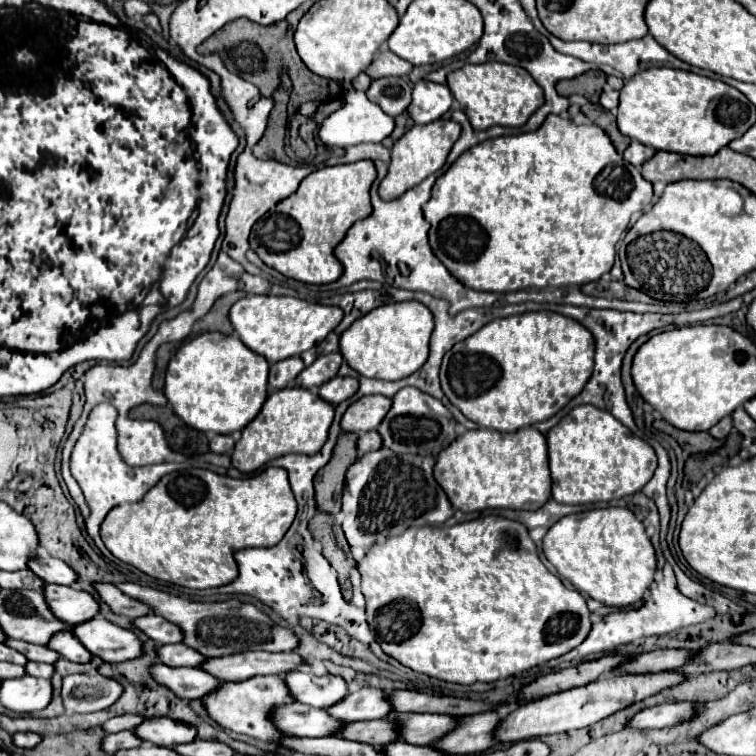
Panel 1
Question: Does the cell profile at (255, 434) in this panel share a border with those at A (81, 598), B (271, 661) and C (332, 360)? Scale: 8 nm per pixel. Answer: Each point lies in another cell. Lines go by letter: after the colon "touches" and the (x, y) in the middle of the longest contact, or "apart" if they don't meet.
A: apart
B: apart
C: touches (304, 387)

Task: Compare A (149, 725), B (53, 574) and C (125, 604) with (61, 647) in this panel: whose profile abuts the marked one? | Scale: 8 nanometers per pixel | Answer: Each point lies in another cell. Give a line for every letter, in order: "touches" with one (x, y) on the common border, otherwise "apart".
A: apart
B: apart
C: apart

